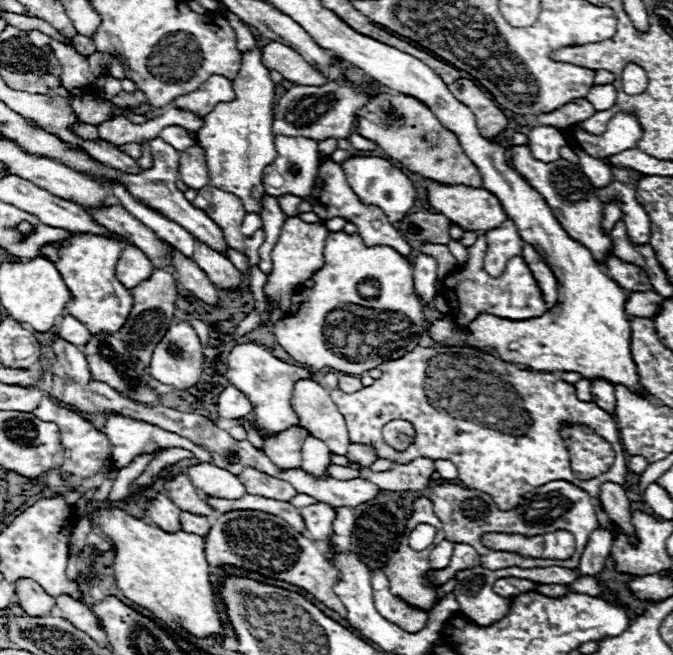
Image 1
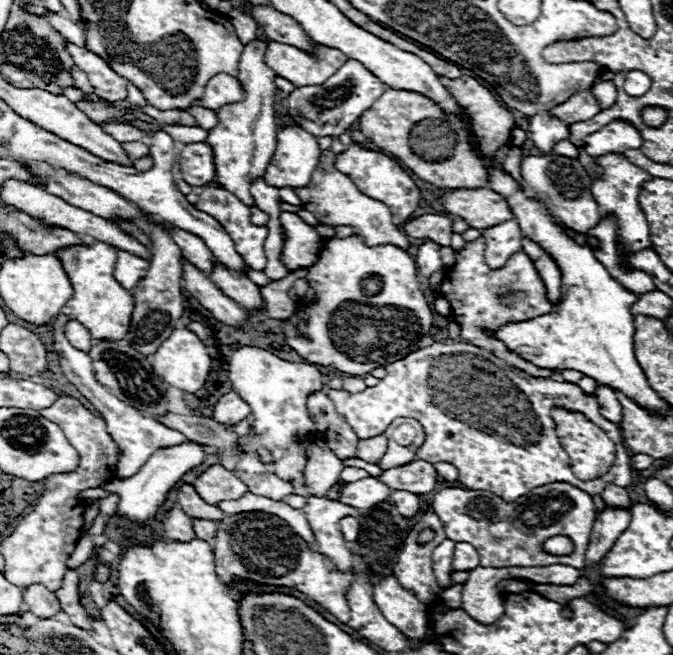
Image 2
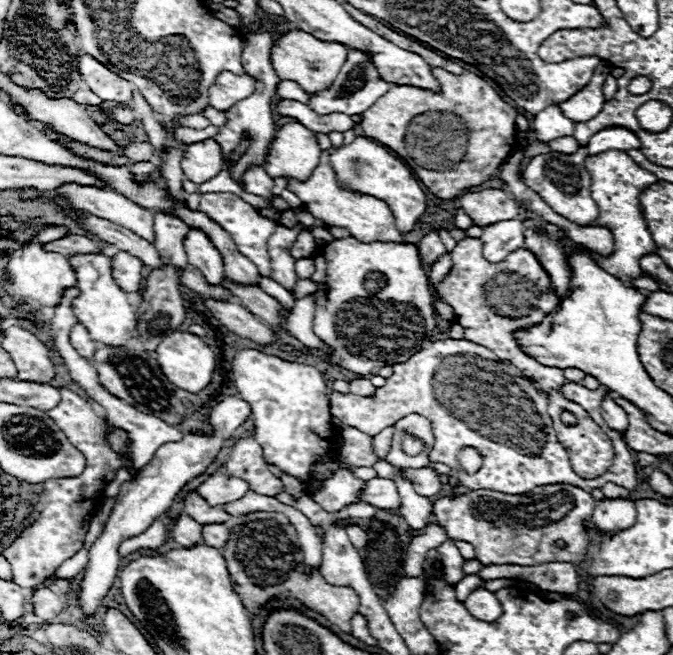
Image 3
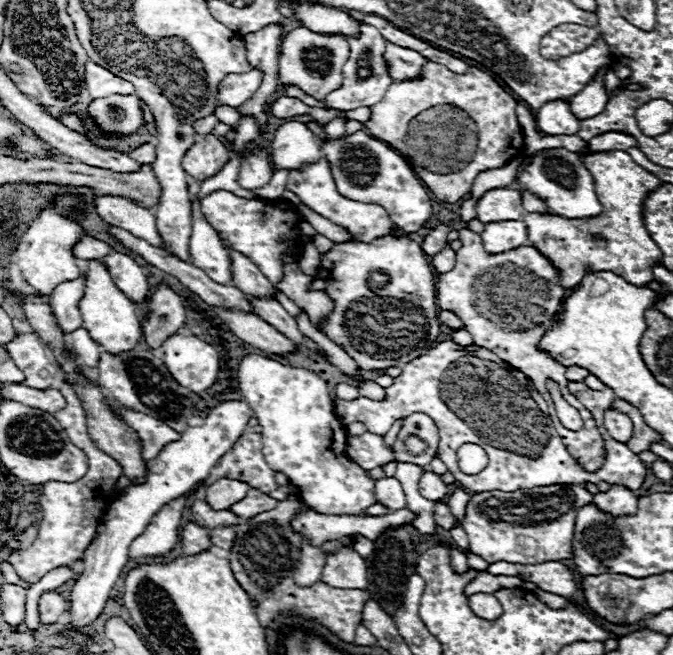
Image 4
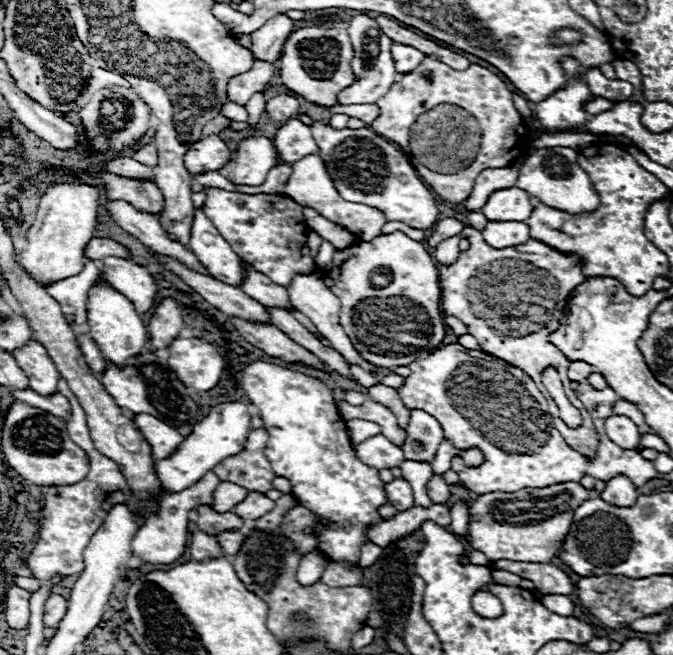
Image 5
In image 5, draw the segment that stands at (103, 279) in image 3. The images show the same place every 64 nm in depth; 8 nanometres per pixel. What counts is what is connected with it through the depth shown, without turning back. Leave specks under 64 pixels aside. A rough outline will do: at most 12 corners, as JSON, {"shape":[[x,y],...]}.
{"shape":[[108,284],[90,290],[88,330],[126,366],[148,344],[134,304]]}

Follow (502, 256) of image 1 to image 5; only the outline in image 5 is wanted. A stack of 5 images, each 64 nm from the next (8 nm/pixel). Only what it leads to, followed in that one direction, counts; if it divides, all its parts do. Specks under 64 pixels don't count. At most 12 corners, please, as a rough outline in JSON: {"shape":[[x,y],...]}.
{"shape":[[488,222],[482,234],[492,248],[524,244],[524,222]]}

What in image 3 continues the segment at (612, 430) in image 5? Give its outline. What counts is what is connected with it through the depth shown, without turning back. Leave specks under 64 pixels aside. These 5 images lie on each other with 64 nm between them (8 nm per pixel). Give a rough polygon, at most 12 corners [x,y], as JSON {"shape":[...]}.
{"shape":[[612,398],[602,404],[602,418],[624,436],[628,416]]}

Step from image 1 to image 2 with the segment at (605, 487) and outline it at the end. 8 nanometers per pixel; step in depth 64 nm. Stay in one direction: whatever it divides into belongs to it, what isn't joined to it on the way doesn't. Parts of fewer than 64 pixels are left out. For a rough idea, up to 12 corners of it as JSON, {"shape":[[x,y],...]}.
{"shape":[[606,484],[602,500],[614,508],[632,504],[628,490]]}

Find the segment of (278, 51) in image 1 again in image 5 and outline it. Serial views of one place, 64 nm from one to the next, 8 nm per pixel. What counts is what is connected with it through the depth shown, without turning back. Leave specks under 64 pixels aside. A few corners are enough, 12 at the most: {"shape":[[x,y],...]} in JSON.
{"shape":[[344,26],[292,32],[278,60],[286,88],[336,106],[356,82]]}

